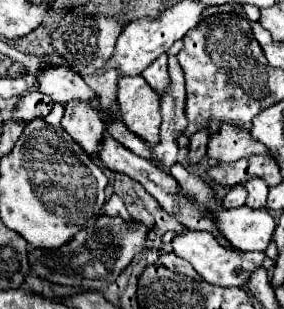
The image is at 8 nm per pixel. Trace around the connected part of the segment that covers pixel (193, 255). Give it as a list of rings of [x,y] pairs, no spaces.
[[[185,231],[183,235],[177,235],[173,239],[173,253],[181,259],[187,259],[193,269],[197,269],[199,277],[211,285],[219,287],[243,287],[249,281],[249,273],[257,267],[261,267],[261,261],[265,253],[239,253],[239,251],[227,251],[223,249],[217,239],[207,231]]]

